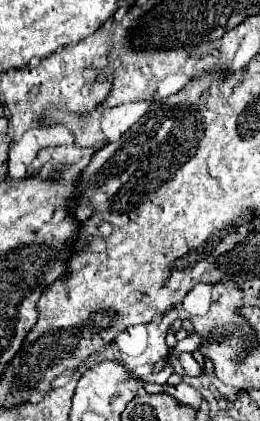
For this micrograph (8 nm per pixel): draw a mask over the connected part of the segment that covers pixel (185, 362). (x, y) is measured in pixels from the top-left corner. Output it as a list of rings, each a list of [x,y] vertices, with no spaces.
[[[190,352],[180,354],[180,356],[178,356],[178,360],[180,360],[180,364],[182,364],[182,368],[184,368],[184,372],[186,372],[188,376],[198,378],[198,376],[202,374],[202,366],[200,366],[200,364],[194,360],[194,356],[192,356]]]

